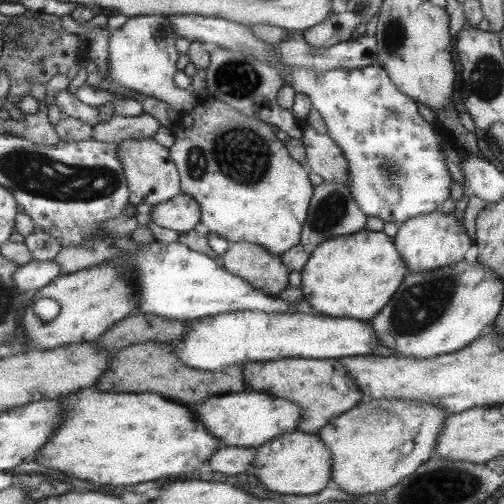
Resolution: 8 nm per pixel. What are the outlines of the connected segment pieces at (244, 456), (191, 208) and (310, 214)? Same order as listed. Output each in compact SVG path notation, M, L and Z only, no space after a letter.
M219 446L210 457L208 465L211 471L240 474L251 470L255 456L256 450L253 447Z
M180 194L170 201L150 206L149 218L155 225L178 233L189 232L199 222L199 203Z
M323 181L313 190L307 208L307 218L305 218L299 232L299 243L303 246L303 250L310 254L315 246L322 242L363 229L365 222L366 216L352 199L347 186Z

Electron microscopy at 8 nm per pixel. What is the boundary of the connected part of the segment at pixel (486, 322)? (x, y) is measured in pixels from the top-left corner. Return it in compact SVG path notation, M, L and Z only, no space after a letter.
M473 249L472 254L467 253L467 257L457 263L423 272L407 272L387 304L369 320L379 344L391 348L395 355L420 359L438 357L465 348L479 333L489 328L503 302L503 281L483 267L475 256Z

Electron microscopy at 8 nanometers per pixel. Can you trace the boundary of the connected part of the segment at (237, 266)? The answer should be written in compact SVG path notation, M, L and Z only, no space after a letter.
M245 241L230 243L219 262L223 269L263 293L277 295L288 285L287 266L279 255L269 253L265 247Z

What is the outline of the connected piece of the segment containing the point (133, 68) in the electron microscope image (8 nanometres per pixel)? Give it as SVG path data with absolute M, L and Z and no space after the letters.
M161 15L129 17L110 37L108 68L115 82L149 98L157 98L169 104L175 112L184 114L191 112L198 99L190 90L183 90L174 85L174 75L178 72L176 61L179 56L174 46L175 40L177 38L170 17Z

